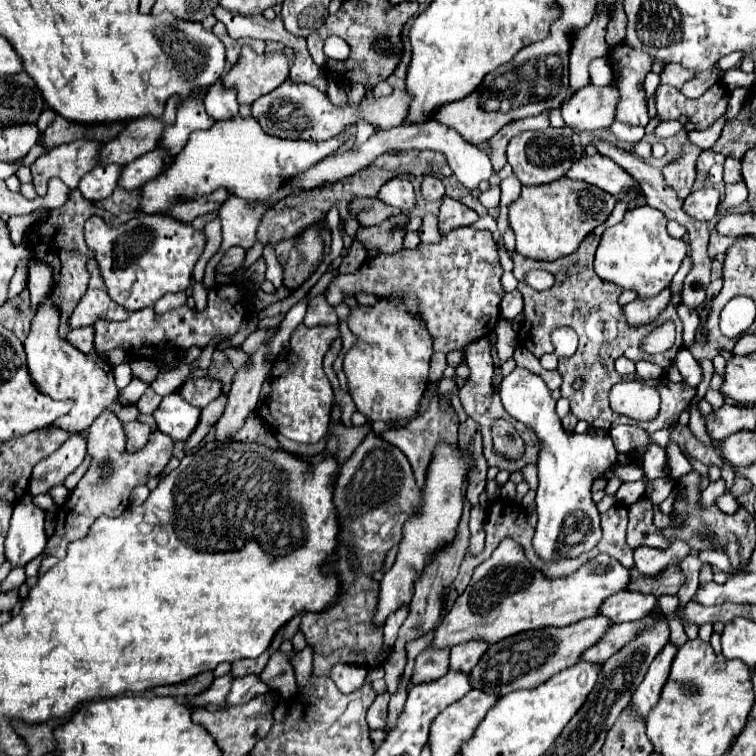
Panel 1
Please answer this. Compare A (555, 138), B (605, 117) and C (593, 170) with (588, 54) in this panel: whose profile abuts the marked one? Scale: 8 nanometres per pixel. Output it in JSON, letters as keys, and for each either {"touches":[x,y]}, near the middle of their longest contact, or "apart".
{"A":"apart","B":{"touches":[581,88]},"C":"apart"}

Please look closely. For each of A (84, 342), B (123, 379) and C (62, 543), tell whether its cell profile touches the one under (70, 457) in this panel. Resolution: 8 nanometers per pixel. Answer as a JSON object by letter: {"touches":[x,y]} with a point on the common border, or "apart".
{"A":"apart","B":"apart","C":{"touches":[86,443]}}

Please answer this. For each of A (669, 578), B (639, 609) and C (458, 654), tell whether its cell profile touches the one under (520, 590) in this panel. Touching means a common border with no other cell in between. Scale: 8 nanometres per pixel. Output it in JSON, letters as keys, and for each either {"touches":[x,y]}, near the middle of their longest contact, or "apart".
{"A":{"touches":[630,580]},"B":{"touches":[608,597]},"C":{"touches":[470,641]}}

